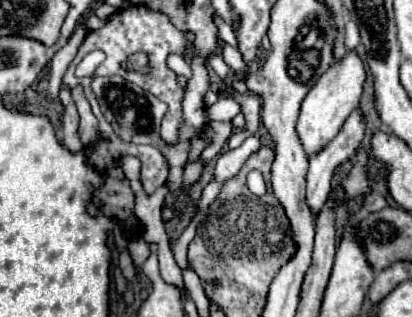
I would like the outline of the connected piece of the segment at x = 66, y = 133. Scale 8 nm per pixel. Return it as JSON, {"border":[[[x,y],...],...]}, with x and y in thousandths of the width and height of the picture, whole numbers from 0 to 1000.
{"border":[[[155,268],[146,274],[146,319],[155,325],[155,382],[150,382],[146,410],[138,413],[141,438],[175,483],[189,483],[189,476],[204,470],[199,464],[199,445],[184,426],[184,407],[189,407],[189,356],[184,356],[180,319],[170,306],[170,287]]]}

